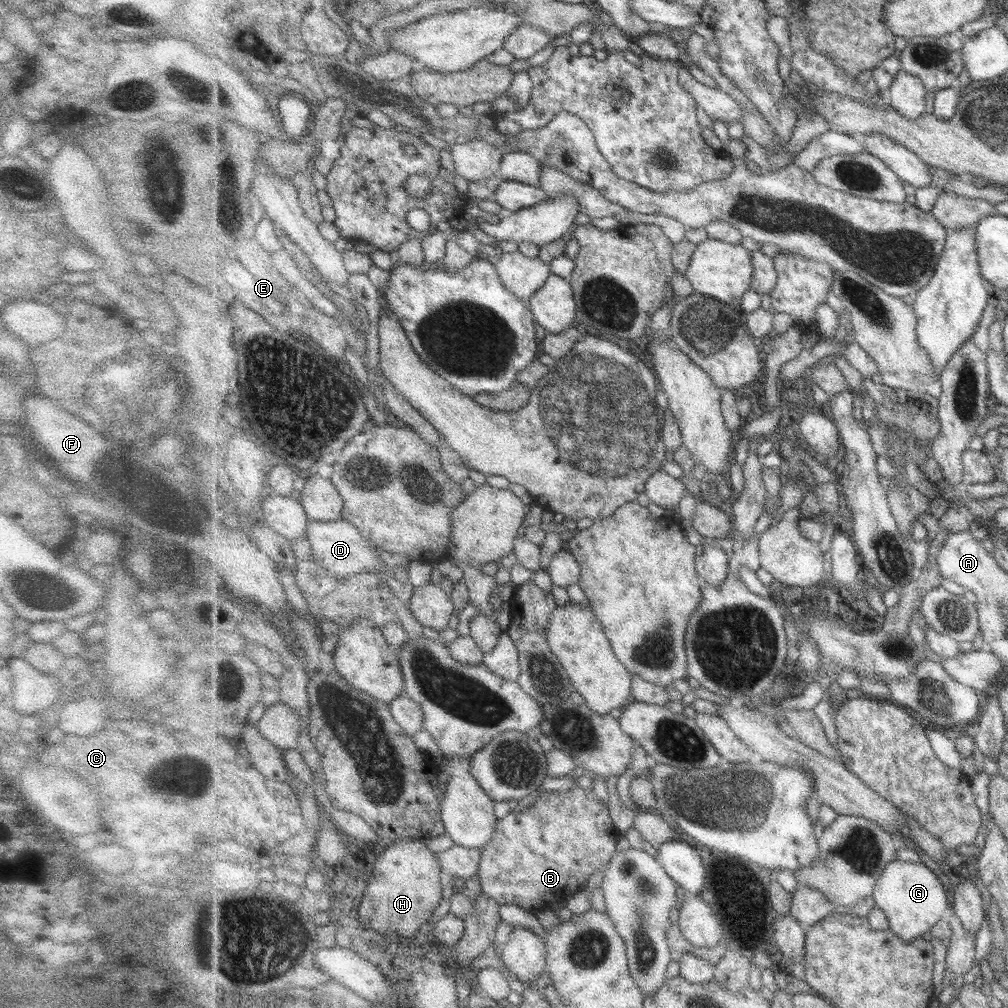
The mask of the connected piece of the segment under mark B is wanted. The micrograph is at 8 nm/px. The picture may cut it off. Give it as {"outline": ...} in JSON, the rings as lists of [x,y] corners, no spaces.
{"outline":[[[575,786],[557,792],[543,792],[535,804],[520,813],[509,812],[498,820],[494,838],[484,846],[480,860],[478,874],[483,892],[499,905],[521,907],[529,913],[551,908],[589,886],[597,879],[599,870],[604,872],[617,853],[620,833],[611,818],[610,806],[600,801],[592,789]]]}

